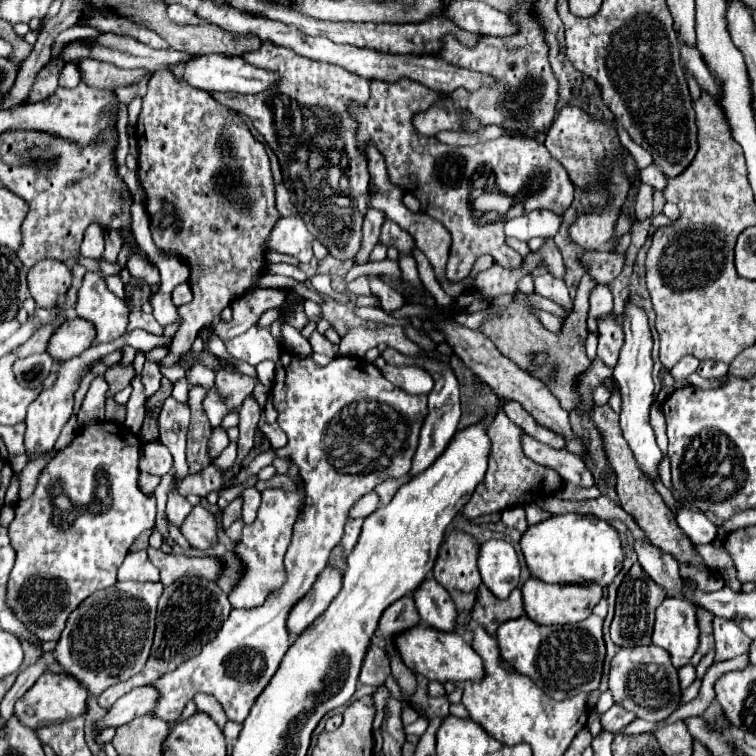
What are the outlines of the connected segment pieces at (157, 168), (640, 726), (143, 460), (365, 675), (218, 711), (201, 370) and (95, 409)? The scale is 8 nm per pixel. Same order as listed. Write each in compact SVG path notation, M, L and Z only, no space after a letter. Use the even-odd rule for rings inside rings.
M166 70L154 72L150 80L150 88L144 96L142 114L136 126L136 140L140 148L138 180L146 192L146 210L150 214L152 238L158 248L176 254L190 270L188 282L194 298L192 302L178 308L182 324L172 338L168 356L160 360L162 366L174 366L182 354L192 348L194 338L204 324L212 322L214 316L218 316L236 300L236 296L244 296L256 288L258 278L266 270L266 240L278 222L280 212L276 208L274 178L264 144L252 136L236 112L216 102L210 92L192 88L188 82L182 82L176 76L166 76ZM166 202L172 204L176 220L172 226L160 228L160 222L166 216Z
M637 718L632 723L624 727L622 729L622 733L627 735L636 735L642 733L650 733L652 730L654 730L652 723Z
M152 442L152 444L144 444L142 446L142 454L140 454L140 470L154 474L154 476L164 476L168 474L172 468L172 454L168 452L168 448L160 442Z
M370 646L368 654L364 658L362 672L360 672L360 682L370 684L370 686L382 686L388 676L390 676L390 662L388 662L384 650Z
M196 694L194 696L194 704L196 704L198 712L206 712L220 728L224 728L224 724L228 722L228 718L224 716L224 710L220 708L220 704L212 696L208 696L208 694Z
M196 364L186 372L186 380L190 386L202 386L202 388L212 388L214 384L214 372L204 366L204 364Z
M102 376L94 378L94 382L90 384L90 390L80 406L78 412L78 424L80 426L90 426L94 422L102 422L104 420L104 396L106 396L108 384Z

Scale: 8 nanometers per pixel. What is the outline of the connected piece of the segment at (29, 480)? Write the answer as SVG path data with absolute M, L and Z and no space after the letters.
M56 450L52 454L48 454L48 458L36 458L36 460L26 464L26 468L20 474L20 498L22 500L32 496L32 492L36 488L36 482L38 482L38 476L40 476L40 470L46 466L48 460L54 458L54 454L56 454Z

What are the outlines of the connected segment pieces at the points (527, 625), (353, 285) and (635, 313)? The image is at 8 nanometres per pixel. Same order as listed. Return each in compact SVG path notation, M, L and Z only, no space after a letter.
M526 616L504 622L496 636L500 642L502 658L520 674L534 680L554 700L566 700L580 692L592 692L600 686L602 666L604 666L604 638L602 638L602 618L588 616L580 624L564 626L542 626Z
M360 276L356 280L352 280L348 284L348 290L356 296L364 296L364 294L370 294L370 276Z
M626 302L624 306L624 346L620 348L620 360L614 368L614 380L620 386L620 394L622 394L622 414L620 414L620 426L622 426L622 434L626 438L626 442L630 444L630 450L634 452L634 458L638 460L642 472L654 480L658 476L658 464L662 460L662 452L656 446L656 438L652 432L652 426L648 422L650 416L650 406L652 406L652 398L654 398L654 380L652 380L652 334L650 334L650 326L648 326L648 318L646 312L632 304Z

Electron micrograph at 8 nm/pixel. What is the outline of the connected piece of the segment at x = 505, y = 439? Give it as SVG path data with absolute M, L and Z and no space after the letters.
M498 408L492 426L488 428L488 436L492 442L490 456L488 456L488 470L484 480L476 486L470 502L462 508L464 518L476 518L482 514L492 514L492 512L502 512L508 506L518 506L518 504L528 504L528 502L538 502L544 498L554 496L560 486L564 484L562 478L546 466L540 466L526 458L522 454L520 446L520 428L508 420L508 416Z

